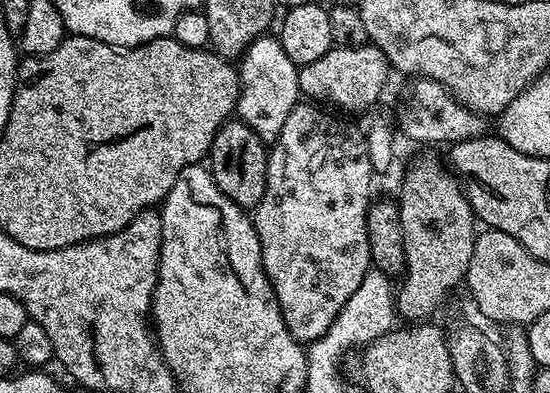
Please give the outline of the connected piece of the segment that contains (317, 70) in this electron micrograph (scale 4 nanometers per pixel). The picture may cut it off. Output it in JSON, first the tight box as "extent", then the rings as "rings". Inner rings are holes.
{"extent":[298,45,389,111],"rings":[[[374,45],[335,46],[315,62],[299,68],[298,88],[313,102],[334,105],[346,111],[364,111],[377,101],[388,75],[389,61]]]}

